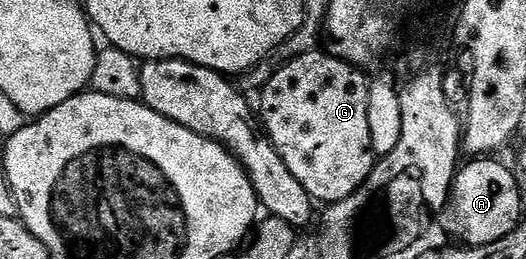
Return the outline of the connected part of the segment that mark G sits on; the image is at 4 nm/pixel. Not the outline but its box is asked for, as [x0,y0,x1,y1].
[259,49,375,205]

